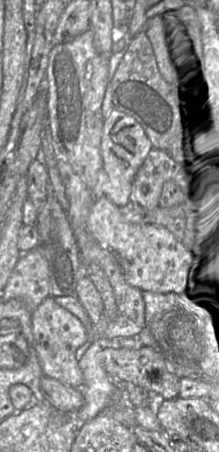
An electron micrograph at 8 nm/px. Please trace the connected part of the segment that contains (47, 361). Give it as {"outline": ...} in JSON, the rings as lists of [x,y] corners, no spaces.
{"outline":[[[49,295],[31,315],[31,325],[35,349],[44,375],[81,389],[84,375],[75,356],[78,347],[87,339],[87,331],[81,320]]]}

